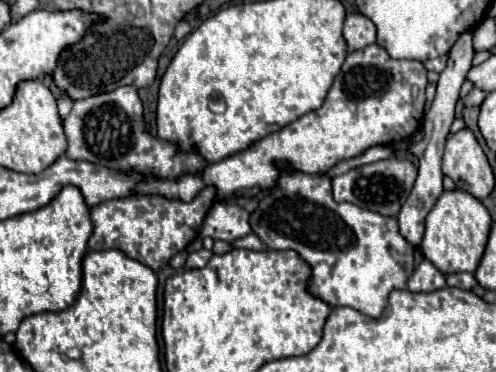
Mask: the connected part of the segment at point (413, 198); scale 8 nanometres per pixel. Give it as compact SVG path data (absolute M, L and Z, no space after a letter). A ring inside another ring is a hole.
M472 30L462 32L462 36L458 36L456 44L450 48L448 64L440 72L440 80L438 80L438 86L436 86L436 96L434 96L432 108L430 108L430 112L426 114L426 118L422 122L424 138L410 148L410 152L418 158L418 178L416 178L414 190L410 192L406 204L402 206L402 210L398 214L398 224L400 224L400 234L414 246L418 246L422 242L424 218L432 210L438 196L442 194L442 168L440 168L442 152L444 152L444 142L448 138L450 126L454 122L454 110L456 110L456 102L458 102L458 96L460 96L460 88L462 88L462 84L466 80L468 70L472 68L472 56L474 56L474 42L472 40L474 40Z

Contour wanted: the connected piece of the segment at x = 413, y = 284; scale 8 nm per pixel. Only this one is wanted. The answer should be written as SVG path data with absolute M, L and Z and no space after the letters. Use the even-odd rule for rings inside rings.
M422 260L408 280L410 292L432 292L444 286L446 286L444 274L438 272L438 268L434 268L434 264L430 264L428 260Z

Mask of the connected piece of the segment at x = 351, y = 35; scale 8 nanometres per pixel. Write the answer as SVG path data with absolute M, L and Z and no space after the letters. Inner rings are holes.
M360 12L348 14L344 22L344 38L348 42L348 50L360 50L376 42L376 26L370 18Z

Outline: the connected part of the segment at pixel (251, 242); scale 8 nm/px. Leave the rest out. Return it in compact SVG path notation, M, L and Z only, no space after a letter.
M251 233L244 238L233 241L231 245L233 248L245 248L256 251L265 249L265 246L261 242L261 240L254 233Z

